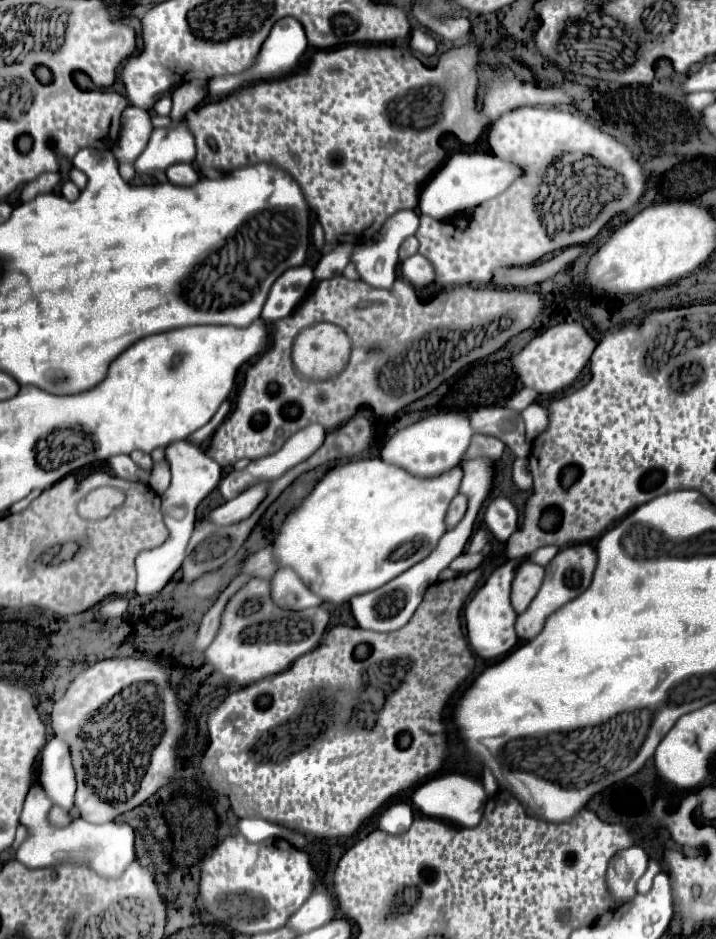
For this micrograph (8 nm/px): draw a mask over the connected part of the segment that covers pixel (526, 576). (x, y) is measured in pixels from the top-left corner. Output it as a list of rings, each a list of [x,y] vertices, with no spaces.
[[[531,560],[519,564],[519,568],[515,570],[515,580],[511,584],[511,604],[517,614],[521,614],[529,606],[541,582],[543,582],[543,566]]]

